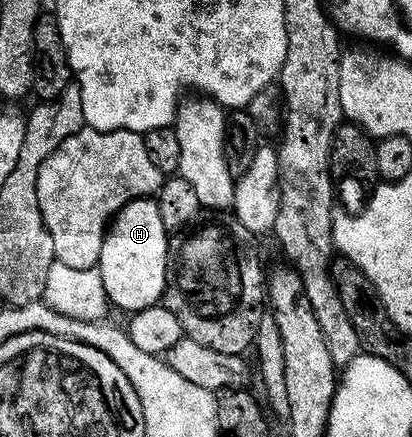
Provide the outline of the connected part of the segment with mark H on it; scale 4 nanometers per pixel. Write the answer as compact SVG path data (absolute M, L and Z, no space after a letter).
M155 199L131 200L117 212L104 234L100 251L100 277L113 309L135 314L159 305L164 292L164 251L168 248L164 219Z

